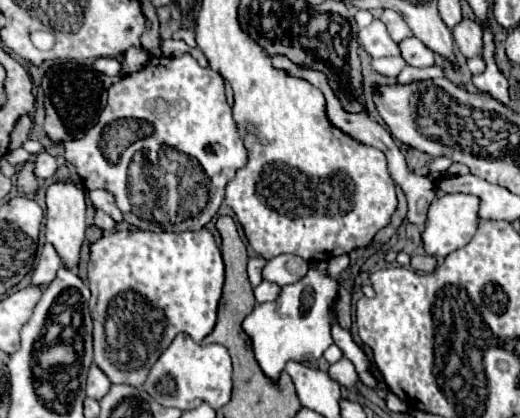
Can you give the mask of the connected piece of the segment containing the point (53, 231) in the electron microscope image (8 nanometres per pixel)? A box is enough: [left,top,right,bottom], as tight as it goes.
[46,181,86,269]

